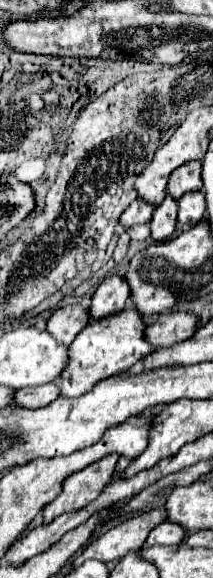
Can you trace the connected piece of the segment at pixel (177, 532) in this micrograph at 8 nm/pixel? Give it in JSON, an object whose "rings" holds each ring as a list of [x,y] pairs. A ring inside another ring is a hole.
{"rings":[[[163,521],[161,525],[157,525],[147,541],[145,541],[145,547],[153,547],[153,545],[179,545],[181,539],[185,537],[185,529],[181,525],[175,525],[175,523],[169,523],[169,521]]]}

